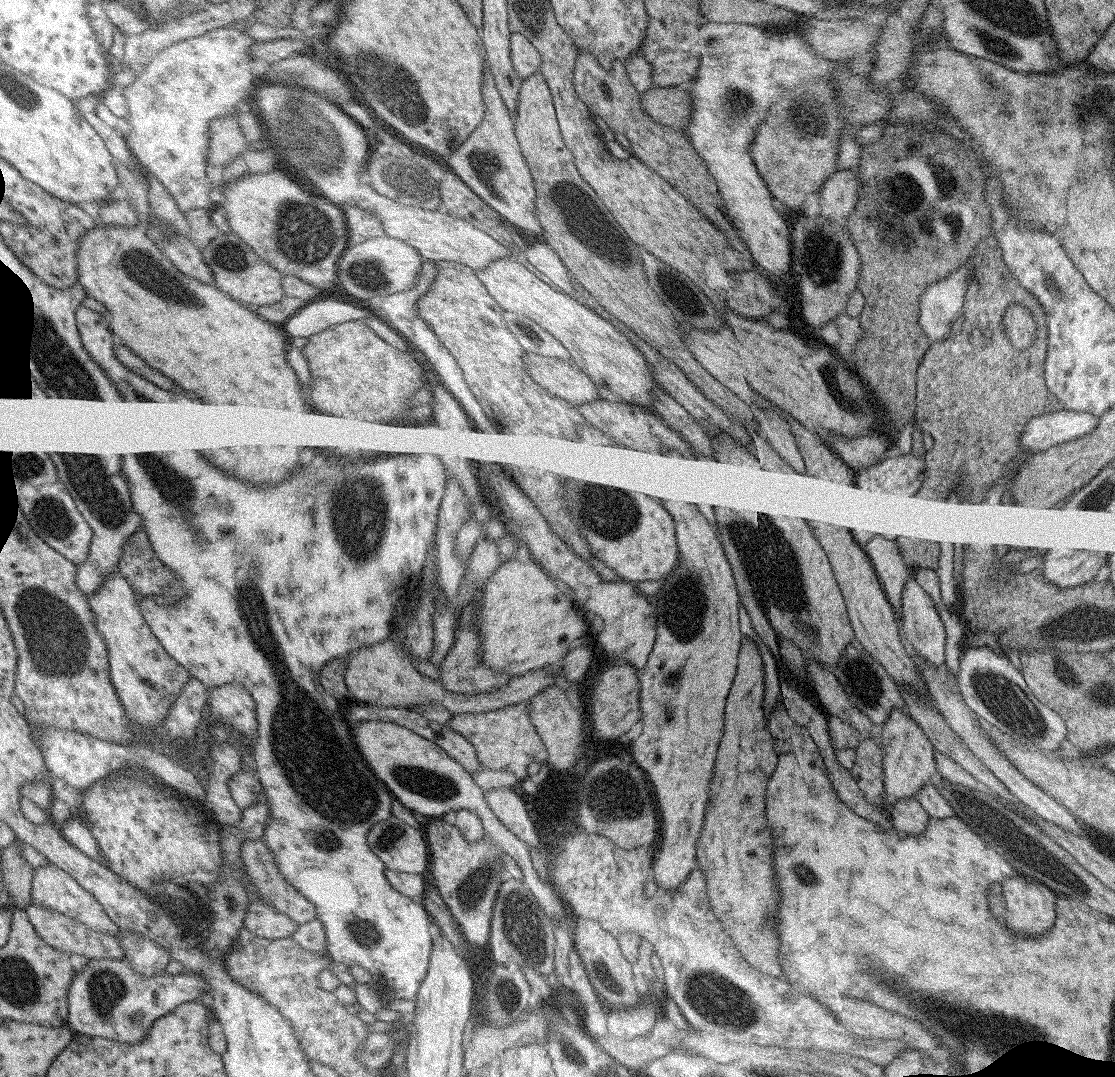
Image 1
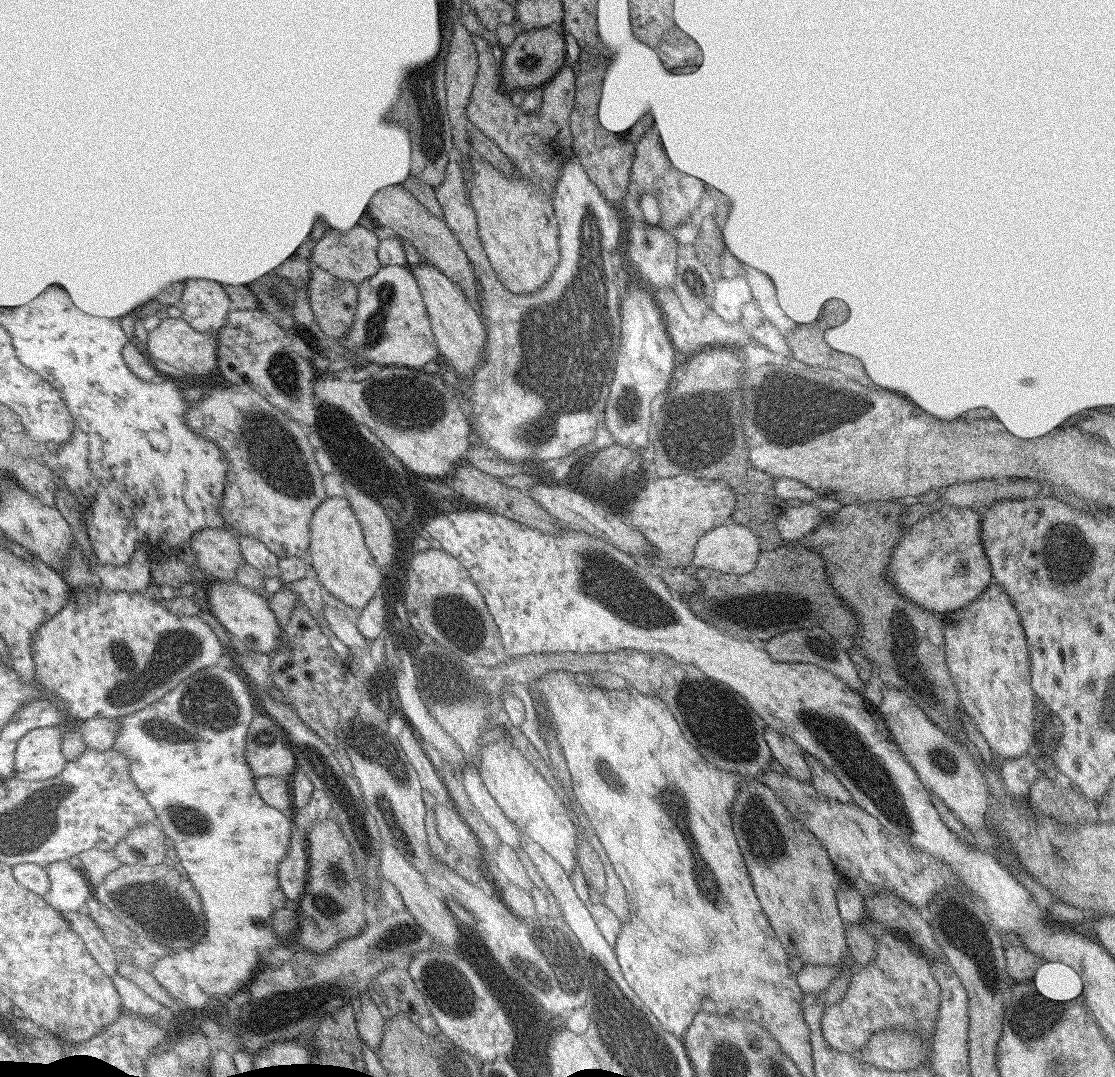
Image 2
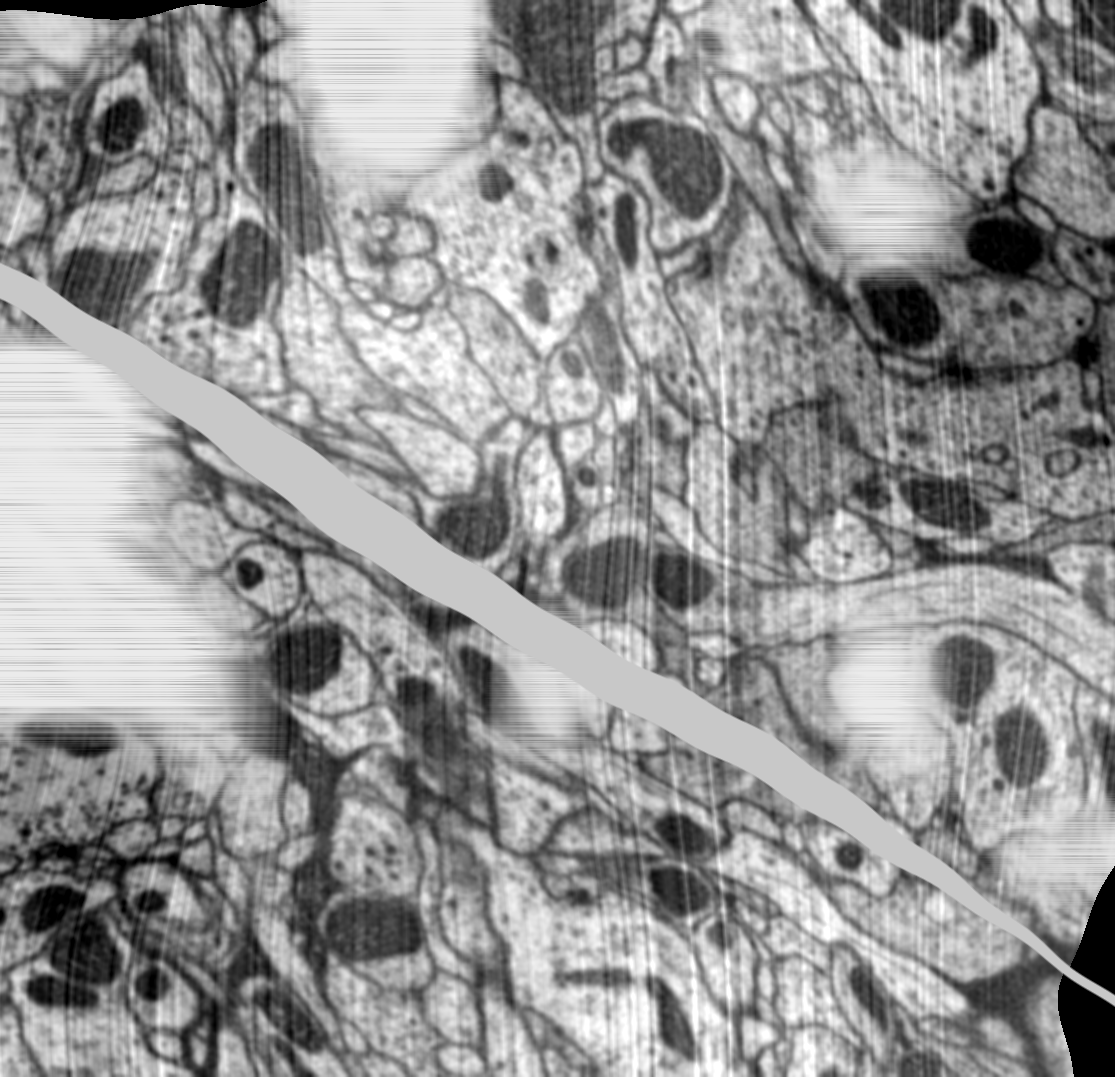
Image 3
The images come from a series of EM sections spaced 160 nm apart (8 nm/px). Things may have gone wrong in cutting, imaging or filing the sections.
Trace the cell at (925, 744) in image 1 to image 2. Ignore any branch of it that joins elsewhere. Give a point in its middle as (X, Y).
(787, 867)

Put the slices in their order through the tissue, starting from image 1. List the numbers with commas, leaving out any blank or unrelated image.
1, 3, 2

